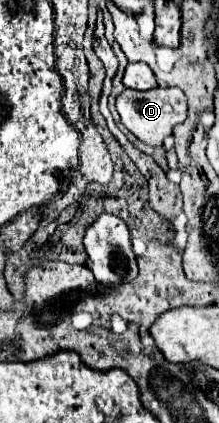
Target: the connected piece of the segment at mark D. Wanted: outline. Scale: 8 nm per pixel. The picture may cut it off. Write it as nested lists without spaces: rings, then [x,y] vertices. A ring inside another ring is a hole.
[[[155,87],[149,91],[125,89],[117,97],[117,113],[121,115],[121,123],[143,143],[151,147],[163,145],[163,139],[173,133],[173,127],[187,119],[187,99],[177,87]]]

